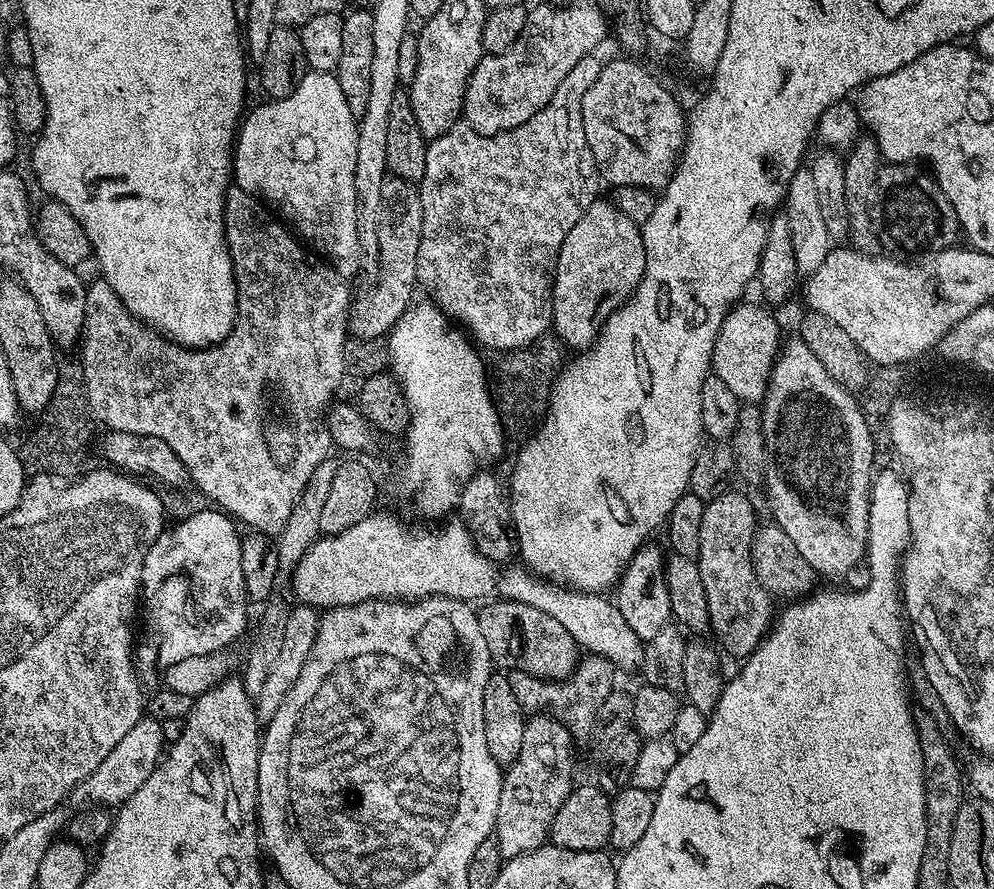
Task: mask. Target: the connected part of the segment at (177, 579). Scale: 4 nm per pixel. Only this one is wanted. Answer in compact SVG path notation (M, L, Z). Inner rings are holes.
M211 511L196 512L193 516L186 517L172 533L169 531L160 535L144 554L144 565L140 571L144 595L142 627L134 648L134 659L137 669L145 677L154 675L156 671L157 675L161 670L174 666L174 662L182 662L182 658L224 652L248 628L250 601L242 574L242 536L241 533L236 533L237 525L227 512Z

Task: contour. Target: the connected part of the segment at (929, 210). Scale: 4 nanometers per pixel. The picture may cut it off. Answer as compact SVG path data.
M885 163L878 174L876 194L881 237L887 243L889 240L897 244L904 251L901 253L931 254L957 243L961 230L954 206L948 195L941 190L939 179L919 163Z

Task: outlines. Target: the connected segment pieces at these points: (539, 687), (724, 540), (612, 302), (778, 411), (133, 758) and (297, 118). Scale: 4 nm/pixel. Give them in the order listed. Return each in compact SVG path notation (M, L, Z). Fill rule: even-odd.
M585 655L576 665L576 671L567 680L540 680L525 672L515 670L507 673L510 690L514 690L518 698L518 706L522 706L525 714L543 714L553 716L572 736L573 741L587 741L592 734L596 712L606 702L606 698L617 687L617 669L601 656Z
M729 490L704 505L695 562L702 574L702 587L706 590L708 626L711 635L716 635L715 643L725 653L728 651L739 658L747 658L774 623L773 597L756 580L752 569L750 544L757 529L756 512L740 492Z
M598 198L584 211L582 218L574 222L570 234L566 234L566 242L562 242L556 259L556 271L552 274L552 324L563 347L568 350L589 348L610 314L617 312L631 298L645 270L646 250L641 225L635 224L618 205Z
M793 338L783 341L760 408L764 439L762 488L768 491L771 519L786 532L814 572L821 577L829 576L832 582L854 575L859 568L861 571L868 554L868 515L874 483L872 459L876 456L876 444L856 399L814 358L814 350L804 340Z
M141 718L134 726L134 730L129 730L122 737L122 742L118 742L118 746L114 746L114 750L110 750L110 754L106 754L102 766L98 766L98 770L91 772L72 791L71 803L80 804L76 806L119 806L126 803L130 794L134 794L134 790L141 788L142 782L146 782L146 778L150 778L150 774L154 774L165 748L161 721Z
M309 70L302 82L298 82L298 90L294 90L294 94L281 100L269 99L264 103L268 104L258 105L253 112L251 109L243 117L238 129L232 158L235 187L271 206L285 221L292 220L291 227L336 269L339 276L352 278L356 264L358 268L362 260L358 246L354 190L354 158L358 158L358 118L350 110L350 106L346 106L338 78L331 72Z

